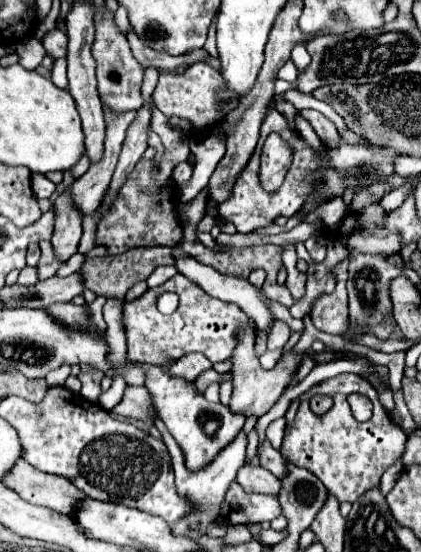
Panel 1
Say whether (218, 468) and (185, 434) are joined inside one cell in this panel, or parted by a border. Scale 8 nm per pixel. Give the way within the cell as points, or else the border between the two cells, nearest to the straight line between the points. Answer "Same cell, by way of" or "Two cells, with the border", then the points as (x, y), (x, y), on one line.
Two cells, with the border (194, 471), (207, 466), (207, 463), (210, 463), (215, 458), (215, 455), (218, 455), (219, 451), (222, 451), (223, 447), (225, 447)

